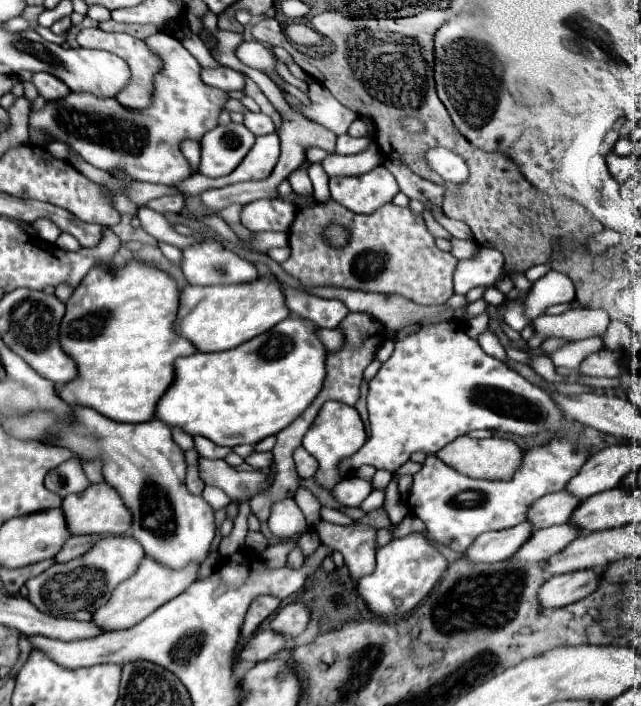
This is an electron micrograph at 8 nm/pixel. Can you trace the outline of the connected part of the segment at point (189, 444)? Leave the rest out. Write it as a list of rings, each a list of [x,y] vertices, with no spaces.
[[[172,427],[172,439],[176,441],[176,445],[178,445],[182,451],[194,449],[192,437],[190,437],[190,435],[184,435],[184,431],[176,431],[176,427]]]

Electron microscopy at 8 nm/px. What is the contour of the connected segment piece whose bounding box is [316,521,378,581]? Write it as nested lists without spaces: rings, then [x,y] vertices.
[[[320,521],[316,527],[318,537],[324,545],[340,551],[344,555],[344,561],[350,569],[350,575],[358,581],[370,571],[374,571],[374,557],[376,557],[376,529],[364,523],[352,523],[352,525],[334,525]]]

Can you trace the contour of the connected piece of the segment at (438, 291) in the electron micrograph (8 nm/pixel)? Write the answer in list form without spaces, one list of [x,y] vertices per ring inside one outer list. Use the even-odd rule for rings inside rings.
[[[308,195],[312,201],[304,207],[298,207],[296,219],[292,221],[288,229],[288,243],[292,249],[292,255],[286,263],[282,263],[284,271],[302,281],[306,287],[314,285],[334,285],[334,287],[344,287],[344,289],[360,289],[360,291],[372,291],[372,293],[398,293],[412,303],[416,301],[426,301],[424,305],[444,305],[452,295],[452,275],[458,265],[458,259],[452,253],[444,253],[436,247],[434,235],[426,229],[426,221],[422,215],[416,215],[410,211],[410,207],[398,207],[394,203],[388,203],[380,207],[380,211],[374,211],[370,215],[358,215],[348,211],[346,207],[340,207],[334,199],[328,199],[326,203],[316,201],[312,195]],[[330,223],[338,223],[346,227],[352,237],[350,243],[342,249],[334,249],[324,243],[322,231]]]

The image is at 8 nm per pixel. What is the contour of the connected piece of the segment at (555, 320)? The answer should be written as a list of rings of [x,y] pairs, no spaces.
[[[580,309],[566,311],[562,315],[540,315],[532,321],[536,335],[528,341],[532,349],[538,349],[544,339],[558,337],[564,341],[580,341],[588,337],[598,337],[606,331],[610,319],[602,309]]]

